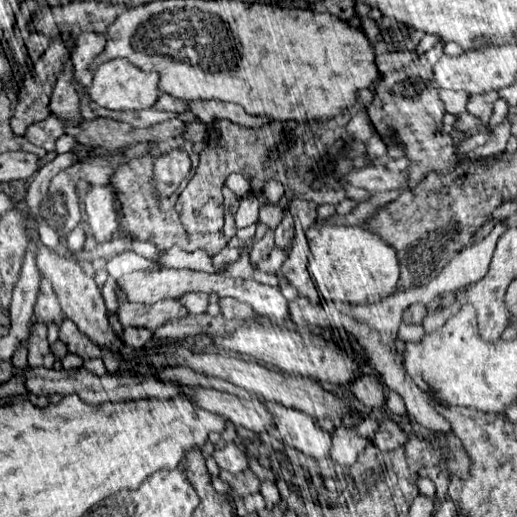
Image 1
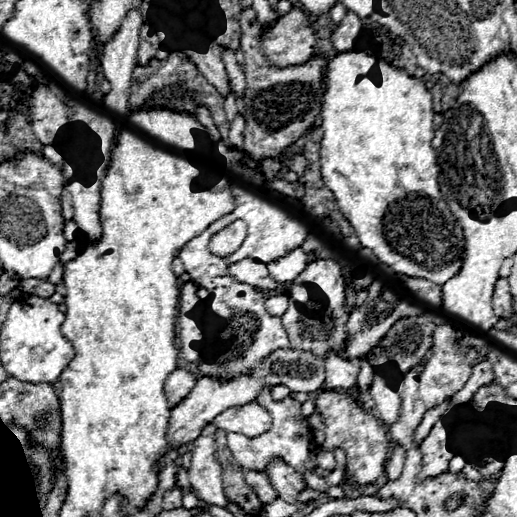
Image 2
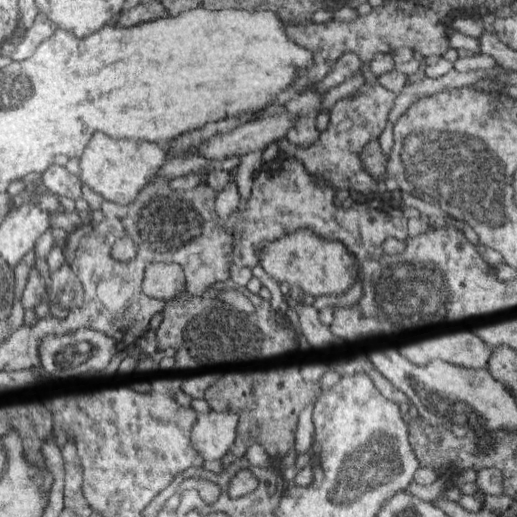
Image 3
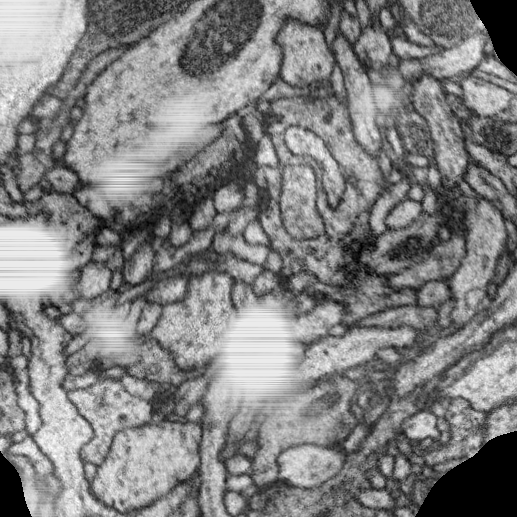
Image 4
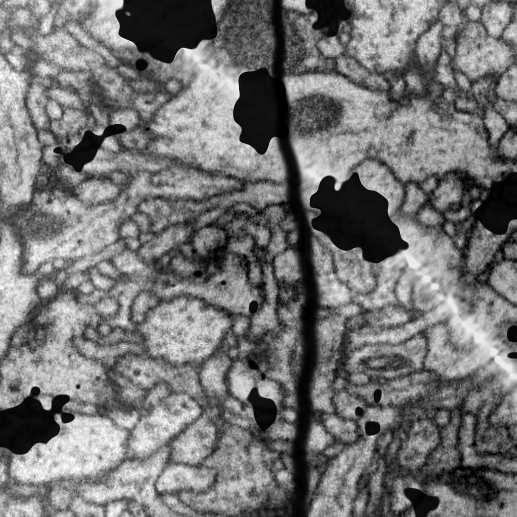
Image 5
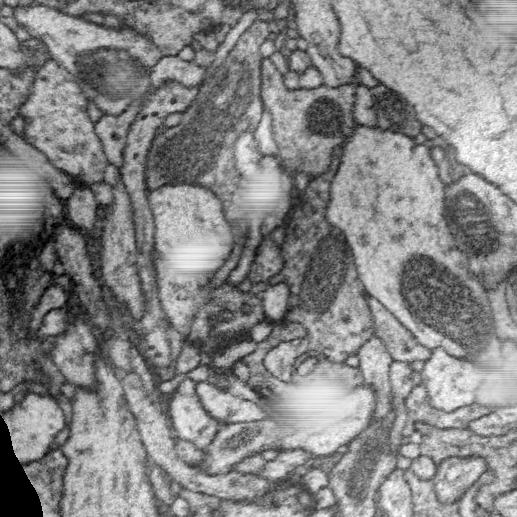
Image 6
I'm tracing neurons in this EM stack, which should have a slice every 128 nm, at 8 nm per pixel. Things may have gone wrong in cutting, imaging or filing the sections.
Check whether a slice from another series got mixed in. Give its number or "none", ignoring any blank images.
none

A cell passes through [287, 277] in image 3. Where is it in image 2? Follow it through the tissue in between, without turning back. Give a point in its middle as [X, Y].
[164, 182]

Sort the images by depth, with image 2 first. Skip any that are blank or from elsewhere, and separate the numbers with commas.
2, 6, 1, 4, 5, 3

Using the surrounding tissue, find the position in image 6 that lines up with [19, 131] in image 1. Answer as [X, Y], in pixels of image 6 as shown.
[434, 483]

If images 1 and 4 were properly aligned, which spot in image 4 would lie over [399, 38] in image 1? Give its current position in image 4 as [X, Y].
[35, 182]

